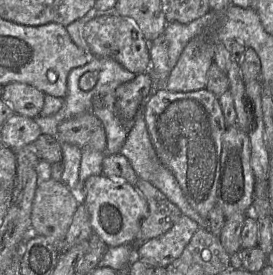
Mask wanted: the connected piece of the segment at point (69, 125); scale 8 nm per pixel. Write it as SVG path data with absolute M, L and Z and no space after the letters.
M83 113L58 126L60 137L67 143L81 149L102 152L107 138L102 122L93 114Z

